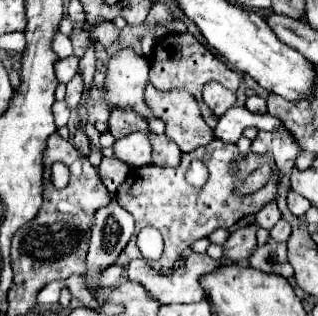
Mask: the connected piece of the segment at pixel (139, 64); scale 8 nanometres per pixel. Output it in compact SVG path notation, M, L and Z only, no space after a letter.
M121 49L109 61L107 83L105 83L105 103L111 111L131 107L141 117L149 121L151 131L163 133L165 125L161 119L153 117L143 101L143 87L149 79L149 65L145 57L133 53L133 49Z

